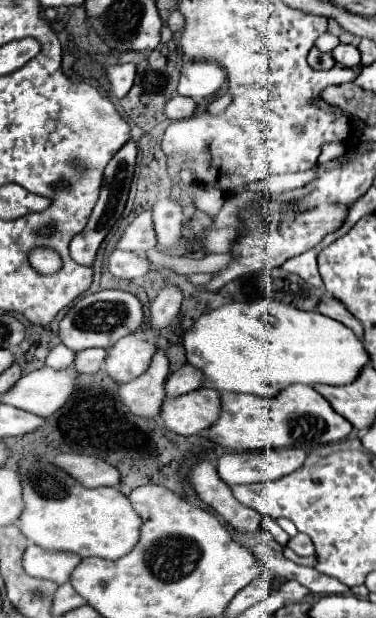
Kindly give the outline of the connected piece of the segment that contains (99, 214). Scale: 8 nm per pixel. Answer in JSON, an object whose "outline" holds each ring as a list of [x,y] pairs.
{"outline":[[[129,139],[115,155],[113,159],[107,163],[105,171],[103,171],[103,185],[101,185],[101,195],[99,195],[99,201],[89,217],[89,223],[85,225],[85,229],[75,235],[71,239],[71,245],[69,245],[69,251],[71,251],[71,257],[73,261],[81,263],[81,265],[91,265],[93,259],[95,259],[95,253],[101,245],[101,241],[105,239],[105,235],[109,233],[109,229],[115,225],[115,221],[121,217],[123,209],[125,209],[125,201],[127,201],[127,195],[129,195],[129,185],[131,185],[131,177],[133,177],[133,167],[135,167],[135,155],[137,155],[137,145],[133,139]]]}

